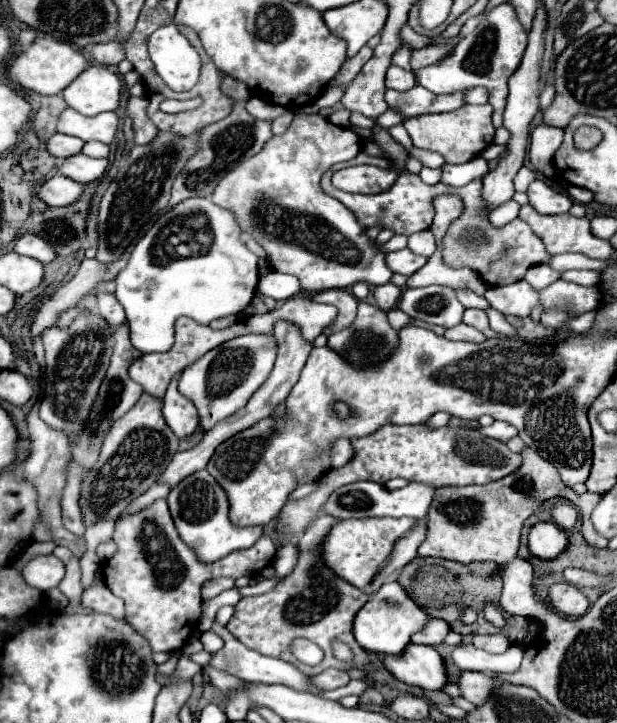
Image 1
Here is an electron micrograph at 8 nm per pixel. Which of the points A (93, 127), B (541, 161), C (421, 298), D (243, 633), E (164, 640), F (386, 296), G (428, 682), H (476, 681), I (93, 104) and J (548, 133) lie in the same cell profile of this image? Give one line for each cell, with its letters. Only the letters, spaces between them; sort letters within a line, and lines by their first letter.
A
B J
C
D
E
F
G
H
I

